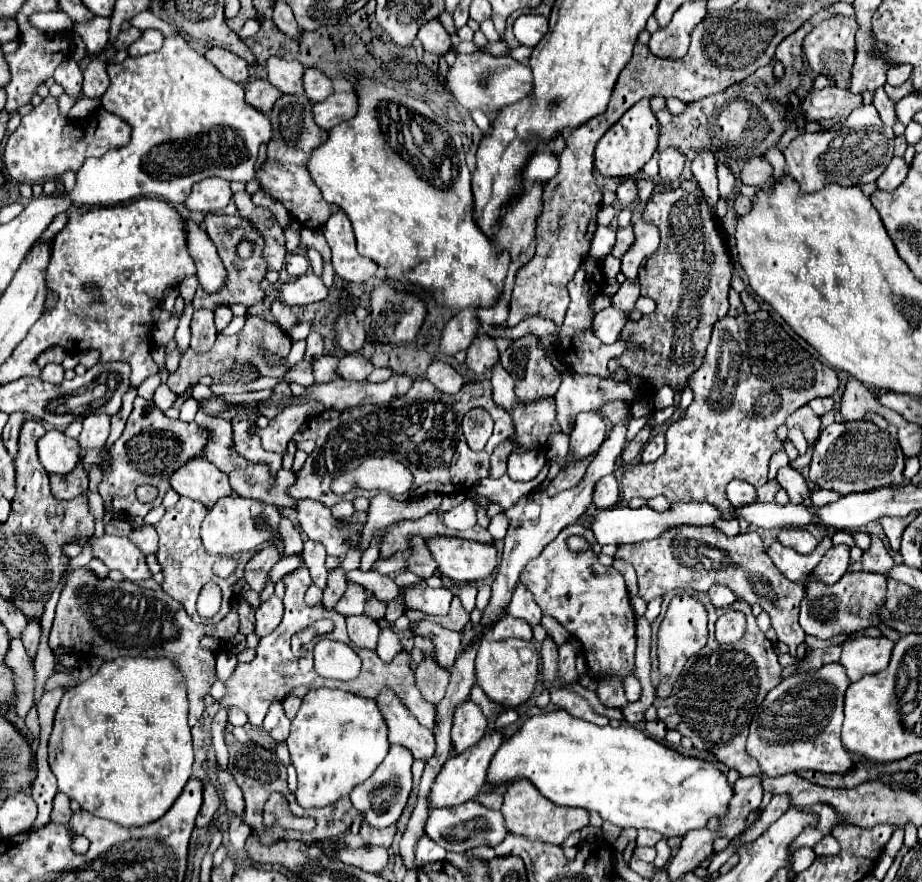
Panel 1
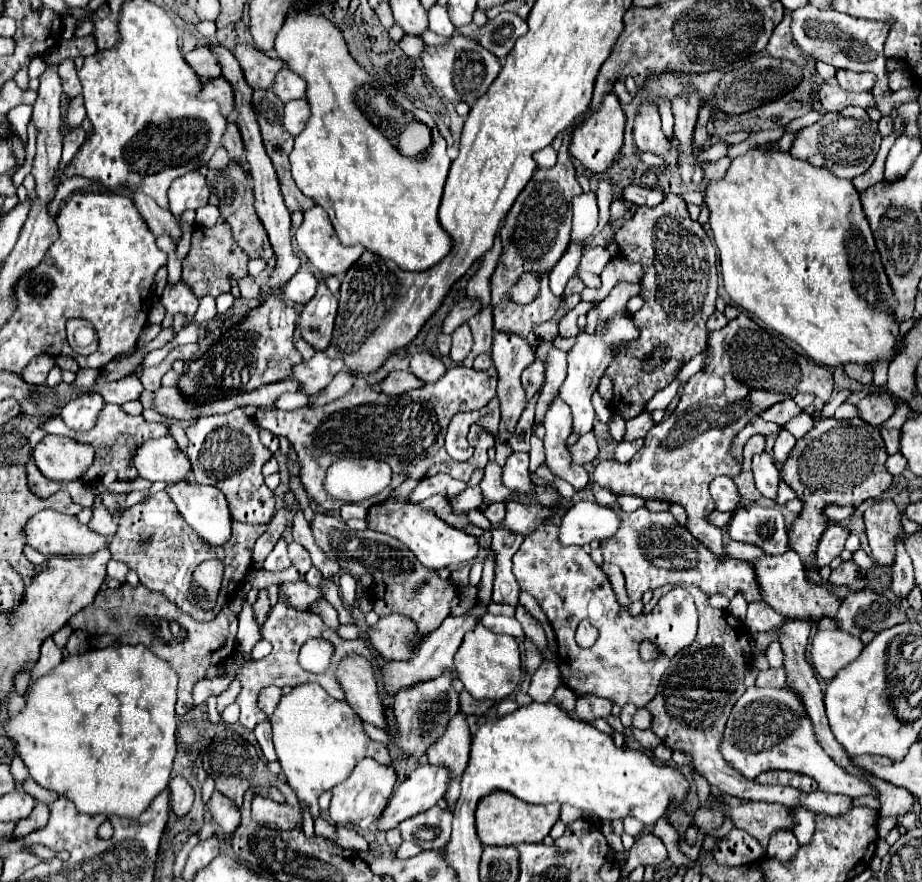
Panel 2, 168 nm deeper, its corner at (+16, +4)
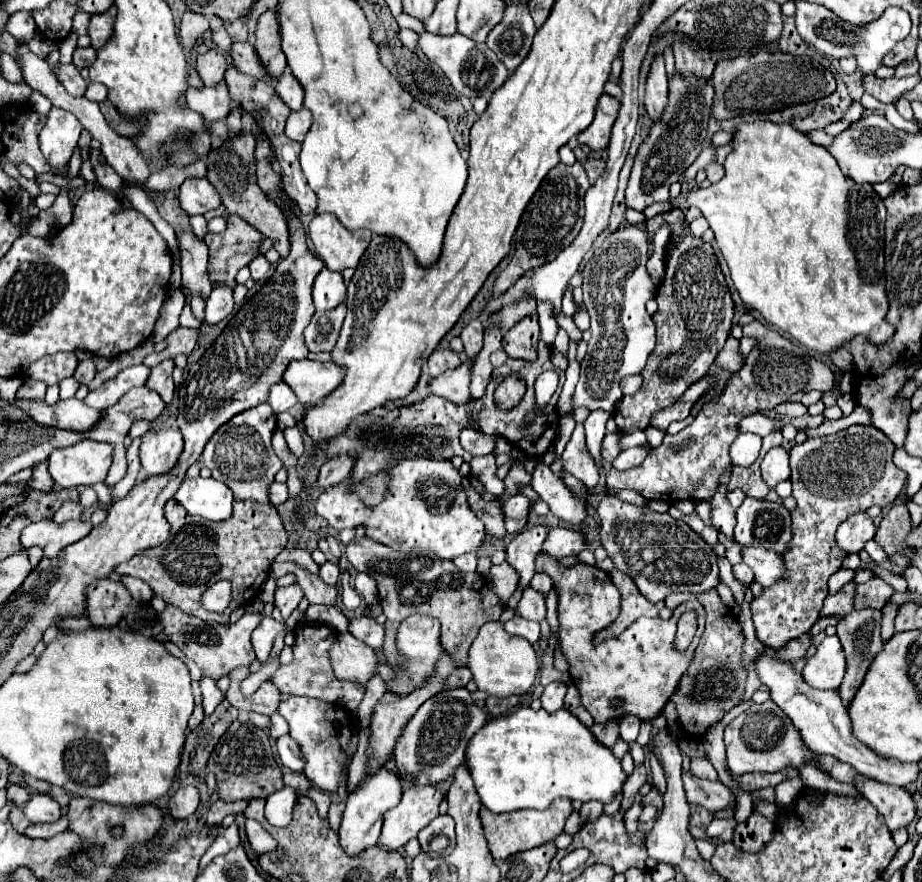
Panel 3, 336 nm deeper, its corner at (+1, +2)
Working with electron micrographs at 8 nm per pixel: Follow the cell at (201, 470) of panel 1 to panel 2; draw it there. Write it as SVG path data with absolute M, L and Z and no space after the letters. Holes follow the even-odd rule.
M172 435L144 441L134 451L132 461L138 475L148 481L178 483L180 479L190 479L188 457L178 449Z

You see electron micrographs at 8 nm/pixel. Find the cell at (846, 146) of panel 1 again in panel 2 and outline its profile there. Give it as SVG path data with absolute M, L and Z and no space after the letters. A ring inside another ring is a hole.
M846 107L838 113L824 113L824 117L802 129L798 139L794 141L790 153L798 159L812 161L816 167L830 169L840 179L854 179L868 171L876 159L880 147L880 133L878 123L870 119L870 115L860 107Z

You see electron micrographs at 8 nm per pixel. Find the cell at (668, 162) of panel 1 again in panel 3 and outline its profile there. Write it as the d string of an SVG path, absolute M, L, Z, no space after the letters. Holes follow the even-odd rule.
M659 55L651 65L645 89L645 111L653 123L659 121L659 117L663 117L663 109L667 107L667 93L669 93L669 83L665 75L665 63L663 57Z

